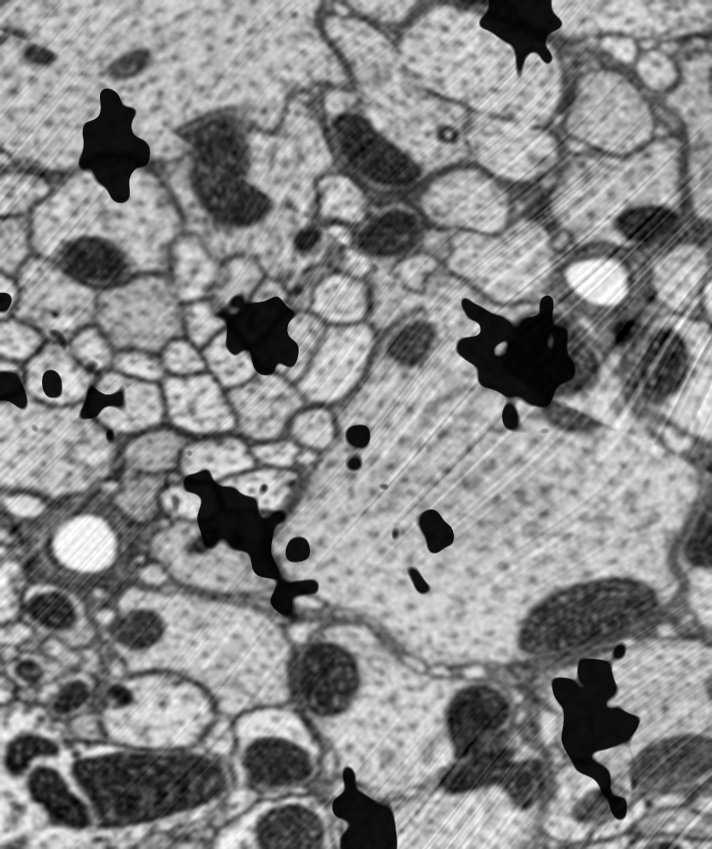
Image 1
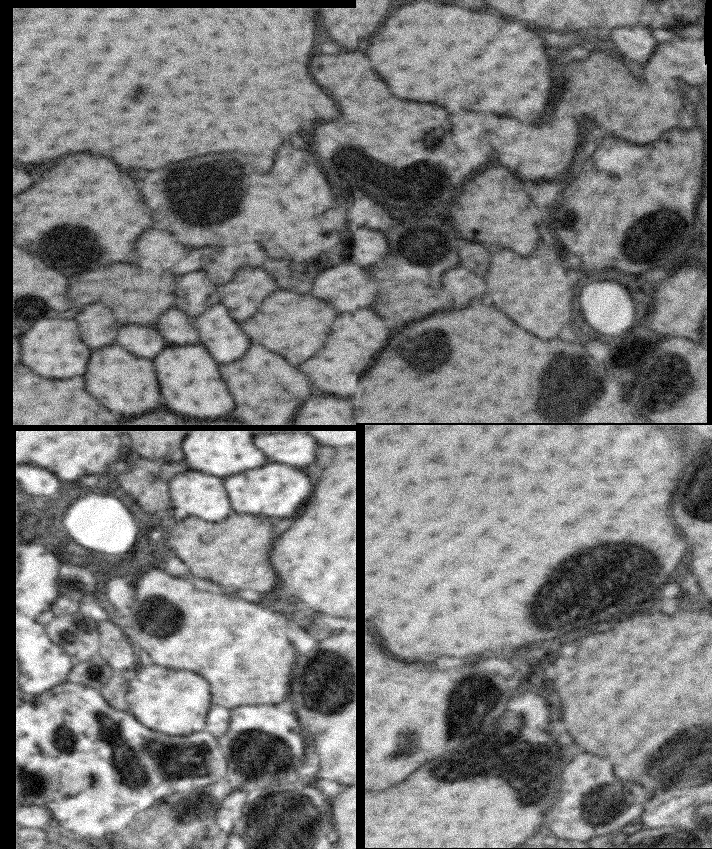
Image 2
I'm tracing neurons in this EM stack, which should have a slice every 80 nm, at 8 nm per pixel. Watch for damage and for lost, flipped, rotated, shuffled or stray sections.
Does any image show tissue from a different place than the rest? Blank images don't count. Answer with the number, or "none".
none

